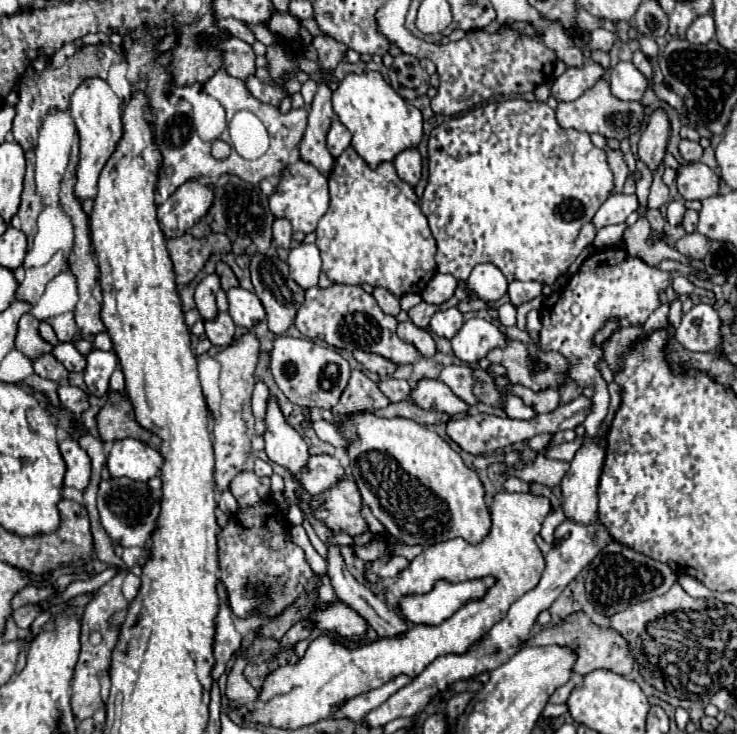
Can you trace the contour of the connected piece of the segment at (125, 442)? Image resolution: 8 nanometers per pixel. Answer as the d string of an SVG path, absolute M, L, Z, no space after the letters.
M123 438L113 442L107 456L107 466L111 476L127 476L131 480L151 480L159 474L163 466L163 456L157 448L151 448L135 438Z

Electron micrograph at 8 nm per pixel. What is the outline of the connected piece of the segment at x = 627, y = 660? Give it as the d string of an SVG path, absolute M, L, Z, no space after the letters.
M573 612L569 614L559 626L547 626L541 634L535 634L527 646L549 646L549 644L561 644L561 646L573 646L577 648L577 662L573 672L585 676L587 672L593 672L597 668L609 668L621 676L629 674L637 660L631 656L631 650L627 646L627 640L609 626L599 626L591 622L591 618L585 612Z

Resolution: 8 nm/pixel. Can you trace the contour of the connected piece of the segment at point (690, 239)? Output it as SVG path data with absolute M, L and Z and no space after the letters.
M693 232L693 234L685 234L679 242L677 242L677 250L683 254L683 256L689 256L689 258L703 258L707 254L707 238L699 232Z

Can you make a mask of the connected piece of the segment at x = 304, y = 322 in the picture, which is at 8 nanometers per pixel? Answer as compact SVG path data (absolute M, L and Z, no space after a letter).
M331 284L329 288L313 286L305 294L305 302L301 304L295 326L307 338L319 338L335 348L345 350L365 350L379 354L391 360L397 366L413 364L421 354L413 344L403 342L397 336L397 320L395 316L383 314L373 294L367 294L361 286L347 286L347 284Z

